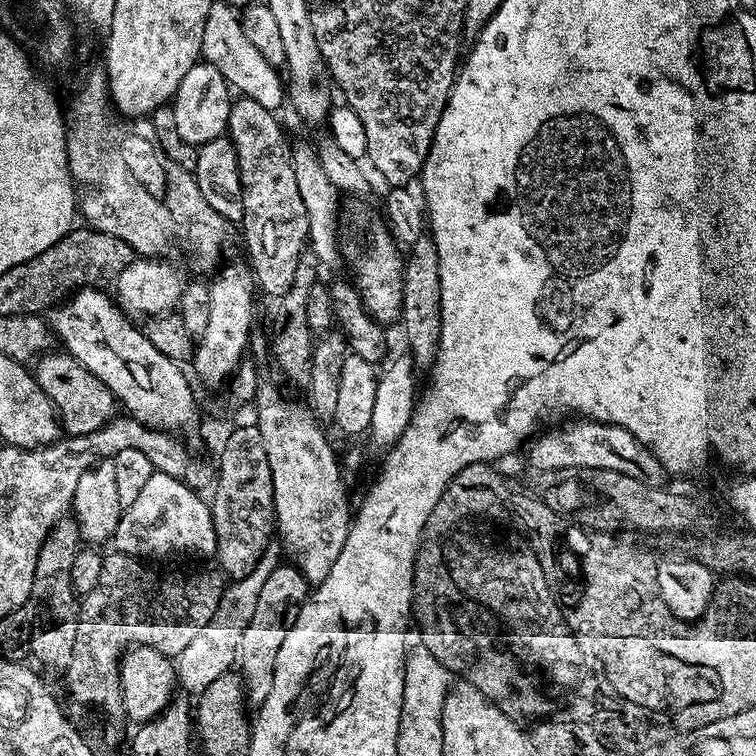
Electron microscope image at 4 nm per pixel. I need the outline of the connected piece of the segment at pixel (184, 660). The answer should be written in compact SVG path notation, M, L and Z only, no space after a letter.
M257 570L251 576L245 576L244 579L229 583L225 587L222 607L217 612L216 619L204 627L202 634L198 634L198 638L194 638L194 642L190 642L190 646L186 646L186 650L182 650L175 661L181 689L185 688L193 694L202 693L206 686L210 686L210 682L214 682L237 663L244 628L254 614L254 606L258 602L264 577L265 573Z

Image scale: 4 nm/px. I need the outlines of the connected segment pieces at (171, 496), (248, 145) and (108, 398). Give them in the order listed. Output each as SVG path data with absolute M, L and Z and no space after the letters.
M153 471L146 486L142 486L142 490L138 490L138 498L134 498L134 502L121 511L120 521L111 539L115 551L127 556L143 558L148 562L163 561L160 560L163 556L215 557L216 535L212 525L212 509L209 501L205 497L203 500L200 496L203 495L199 491L193 490L183 480L176 480L170 474Z
M247 98L233 99L226 135L238 158L244 203L244 244L252 263L250 276L259 291L261 288L271 298L279 298L294 283L298 258L309 241L305 203L294 180L292 148L284 138L279 122L272 116L275 116L273 109L258 106L258 102Z
M49 350L35 357L35 364L35 380L42 394L46 394L46 398L56 407L60 427L65 433L68 432L69 437L89 436L117 415L118 401L114 393L72 356L60 350Z

